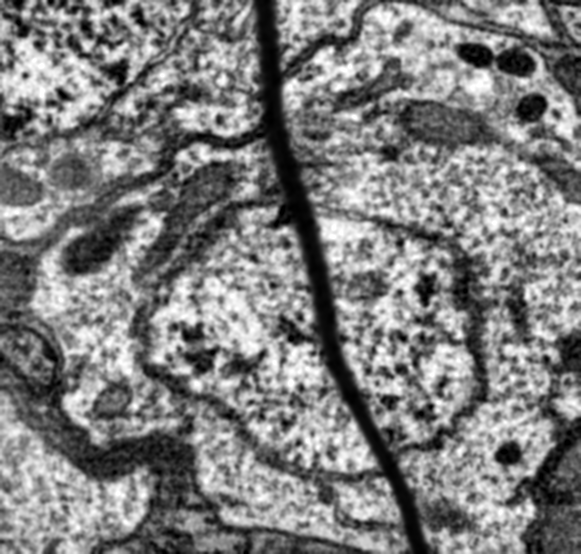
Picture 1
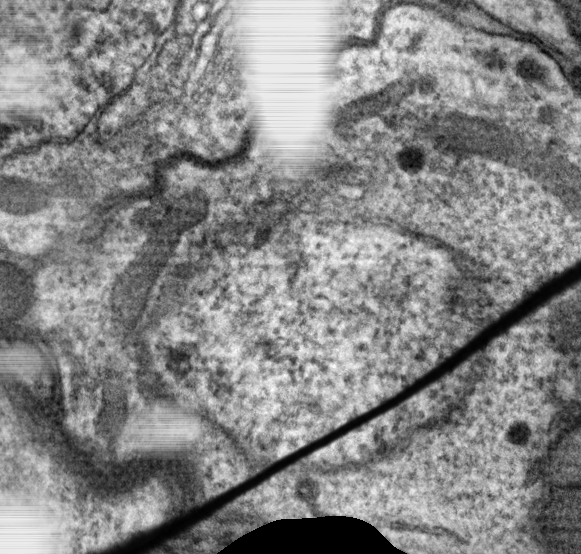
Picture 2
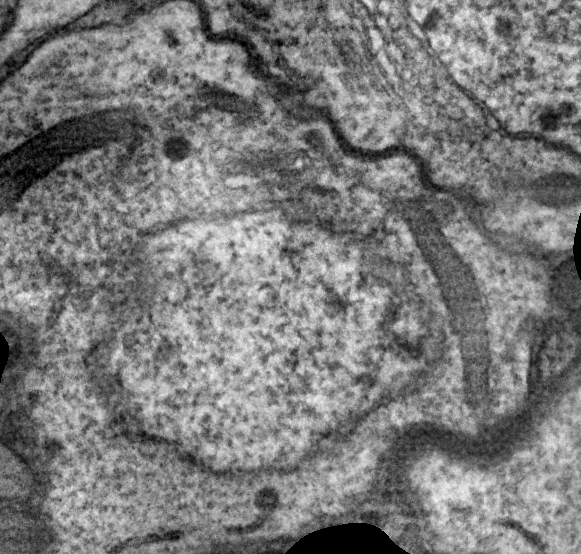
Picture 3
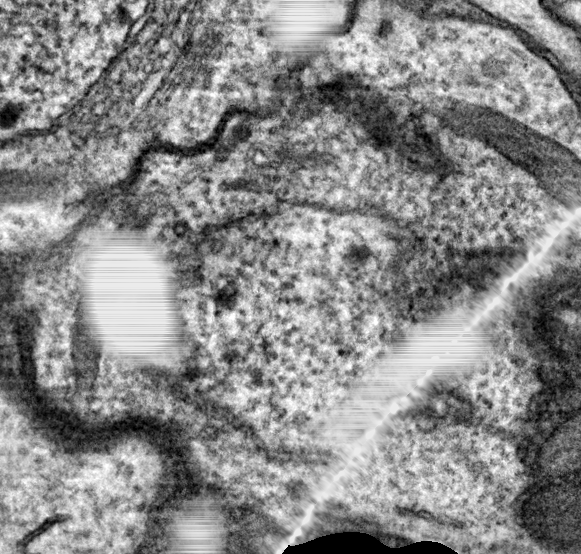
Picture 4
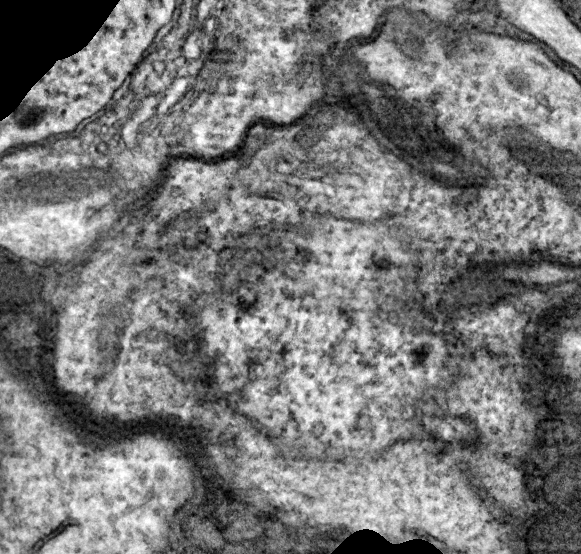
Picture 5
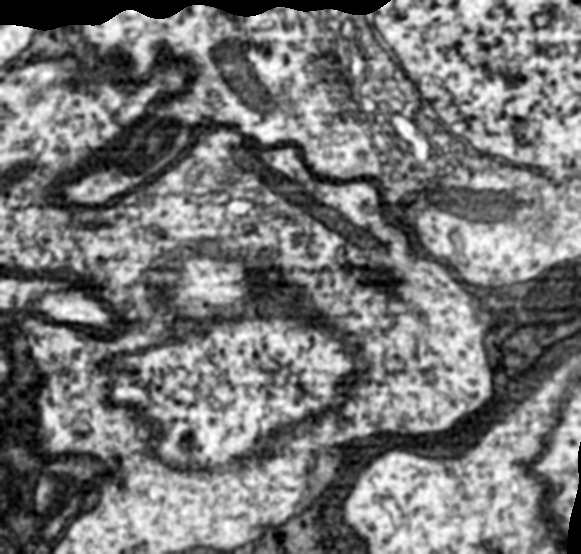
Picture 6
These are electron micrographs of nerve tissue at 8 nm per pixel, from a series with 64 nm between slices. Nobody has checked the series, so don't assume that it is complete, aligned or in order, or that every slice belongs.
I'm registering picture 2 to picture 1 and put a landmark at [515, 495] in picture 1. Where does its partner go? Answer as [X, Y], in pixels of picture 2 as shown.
[528, 476]

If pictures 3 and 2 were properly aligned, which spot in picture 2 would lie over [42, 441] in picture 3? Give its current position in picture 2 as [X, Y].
[529, 427]

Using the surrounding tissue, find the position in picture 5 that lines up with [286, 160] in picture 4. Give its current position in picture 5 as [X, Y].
[309, 168]

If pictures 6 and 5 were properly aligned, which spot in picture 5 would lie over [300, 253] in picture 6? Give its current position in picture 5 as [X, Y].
[250, 234]

